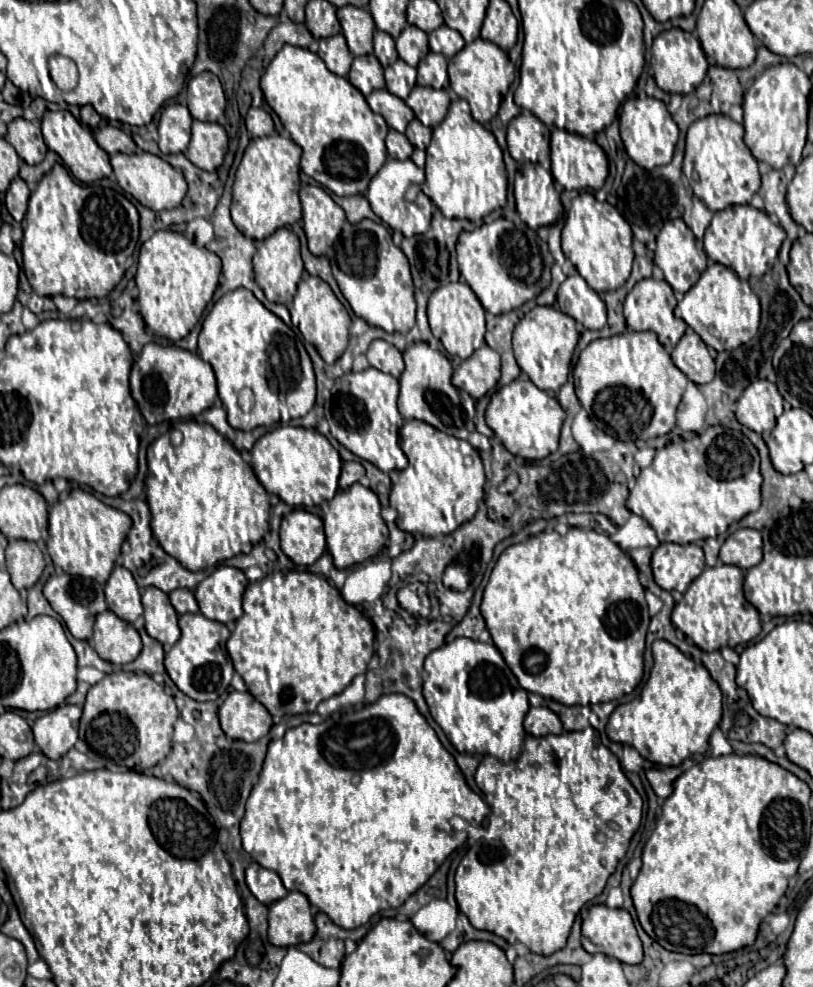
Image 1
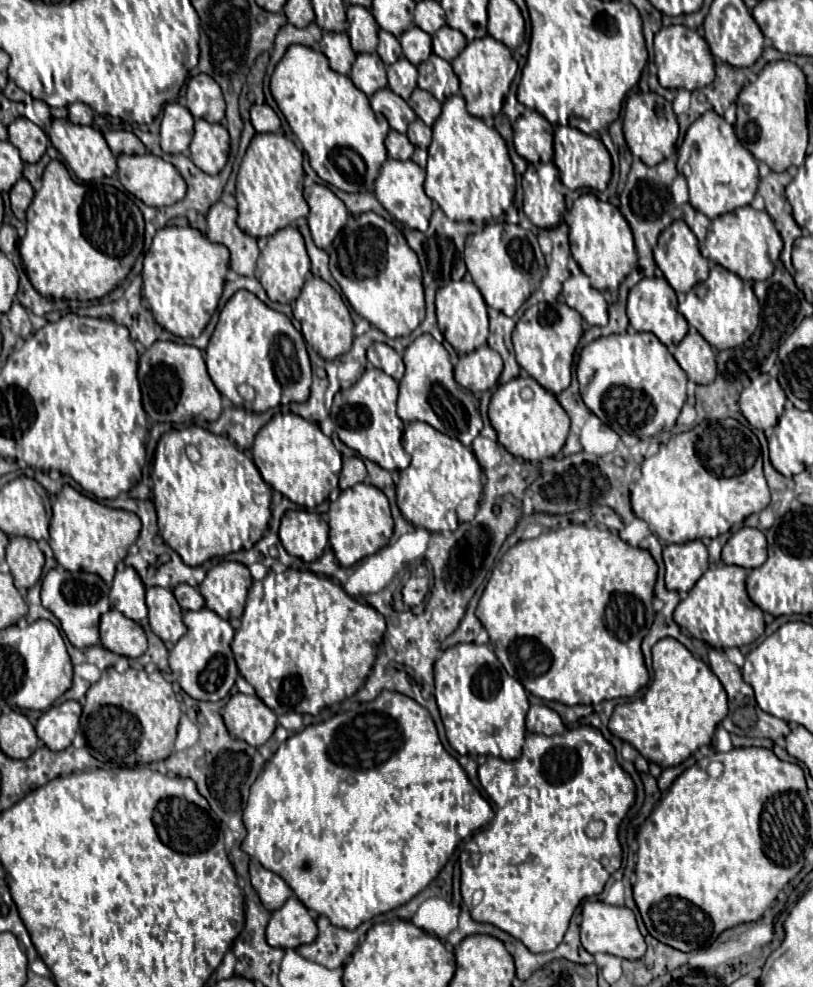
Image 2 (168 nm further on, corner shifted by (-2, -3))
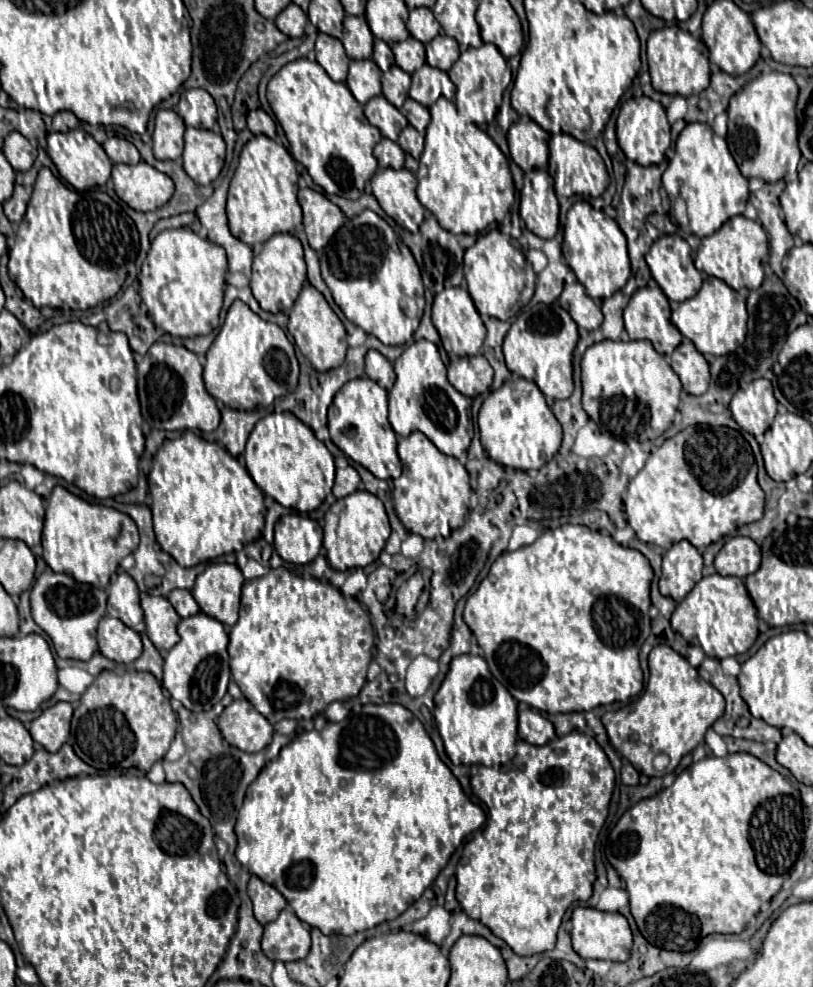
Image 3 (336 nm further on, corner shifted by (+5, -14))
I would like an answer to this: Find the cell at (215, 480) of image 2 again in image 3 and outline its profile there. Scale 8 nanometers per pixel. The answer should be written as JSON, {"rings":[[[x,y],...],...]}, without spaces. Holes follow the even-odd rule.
{"rings":[[[189,430],[177,440],[165,440],[157,450],[149,472],[149,494],[157,542],[181,566],[237,552],[263,530],[265,502],[253,478],[227,450]]]}

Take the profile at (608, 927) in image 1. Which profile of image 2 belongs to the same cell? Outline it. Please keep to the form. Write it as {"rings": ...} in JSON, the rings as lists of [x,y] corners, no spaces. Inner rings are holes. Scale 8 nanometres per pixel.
{"rings":[[[586,901],[582,907],[582,925],[580,925],[580,939],[584,949],[590,955],[596,953],[610,953],[620,959],[640,959],[646,953],[644,937],[638,931],[634,913],[628,907],[614,907],[602,901]]]}

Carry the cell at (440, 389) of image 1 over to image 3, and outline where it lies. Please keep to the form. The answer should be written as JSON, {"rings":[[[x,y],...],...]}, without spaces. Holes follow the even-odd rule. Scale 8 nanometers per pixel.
{"rings":[[[429,340],[413,342],[395,360],[397,380],[389,392],[389,422],[399,436],[407,436],[415,430],[423,432],[443,454],[459,458],[471,444],[469,410],[471,400],[455,390],[447,380],[447,368],[439,356],[439,350]]]}

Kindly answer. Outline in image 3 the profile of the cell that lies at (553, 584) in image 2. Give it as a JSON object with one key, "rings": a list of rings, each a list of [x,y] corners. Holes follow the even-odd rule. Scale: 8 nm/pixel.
{"rings":[[[563,524],[559,528],[547,530],[543,532],[533,544],[523,546],[515,552],[503,552],[493,566],[489,568],[489,574],[481,580],[479,588],[467,598],[465,602],[465,610],[463,610],[463,618],[465,624],[471,628],[471,632],[477,638],[477,644],[483,648],[483,658],[489,664],[491,674],[495,674],[495,678],[499,678],[499,682],[503,682],[503,686],[507,686],[509,694],[519,700],[519,702],[527,702],[529,706],[543,710],[547,714],[557,714],[557,712],[587,712],[595,706],[601,704],[611,704],[611,702],[625,702],[633,696],[637,696],[643,690],[643,672],[639,666],[639,650],[643,646],[643,642],[647,640],[647,636],[651,634],[649,630],[649,588],[651,588],[651,580],[653,580],[653,568],[649,564],[649,560],[633,548],[625,548],[621,544],[617,544],[609,534],[603,532],[593,532],[587,526],[573,526],[573,524]]]}

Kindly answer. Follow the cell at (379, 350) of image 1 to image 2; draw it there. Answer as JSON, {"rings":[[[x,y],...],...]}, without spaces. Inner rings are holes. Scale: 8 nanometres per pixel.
{"rings":[[[374,343],[374,345],[370,345],[370,349],[368,349],[368,361],[376,369],[380,369],[386,375],[394,377],[396,381],[400,381],[402,375],[404,375],[404,361],[402,361],[402,357],[390,345],[386,345],[386,343]]]}

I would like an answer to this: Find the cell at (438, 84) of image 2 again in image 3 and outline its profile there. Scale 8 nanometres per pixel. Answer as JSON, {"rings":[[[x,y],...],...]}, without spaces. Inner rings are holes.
{"rings":[[[427,63],[415,74],[411,74],[409,96],[427,108],[441,96],[452,100],[455,92],[456,87],[450,80],[448,73],[431,67]]]}

